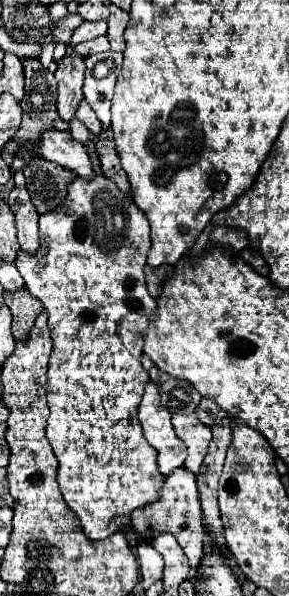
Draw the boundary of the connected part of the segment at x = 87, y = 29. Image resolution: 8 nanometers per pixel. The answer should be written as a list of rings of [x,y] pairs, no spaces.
[[[84,21],[84,23],[74,31],[74,35],[72,35],[72,39],[70,39],[70,47],[78,45],[78,43],[82,43],[82,41],[88,41],[88,39],[94,39],[94,37],[100,37],[100,35],[106,35],[106,31],[108,31],[106,21],[98,21],[98,23],[88,23],[88,21]]]

